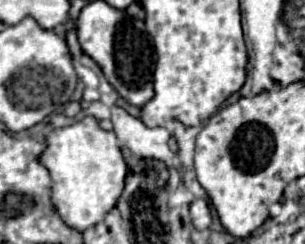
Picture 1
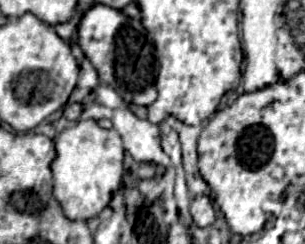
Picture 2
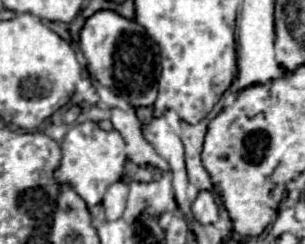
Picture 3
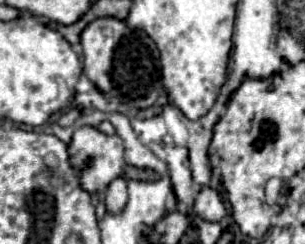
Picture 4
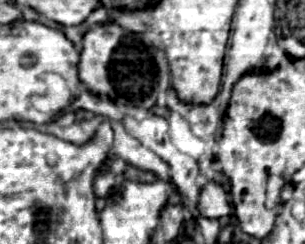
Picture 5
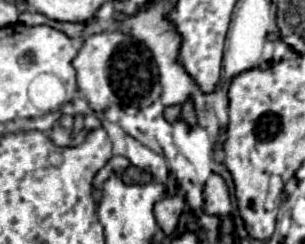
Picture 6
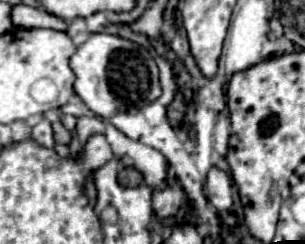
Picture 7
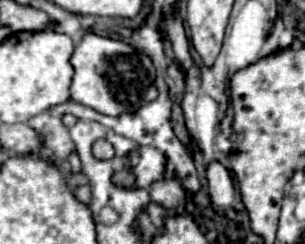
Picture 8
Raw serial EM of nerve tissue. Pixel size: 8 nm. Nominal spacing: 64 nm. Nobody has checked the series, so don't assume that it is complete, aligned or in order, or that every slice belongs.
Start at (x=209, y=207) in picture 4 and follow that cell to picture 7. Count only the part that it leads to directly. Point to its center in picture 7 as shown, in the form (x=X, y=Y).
(x=218, y=190)

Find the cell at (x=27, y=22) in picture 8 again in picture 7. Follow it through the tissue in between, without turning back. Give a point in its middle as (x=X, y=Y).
(x=22, y=17)

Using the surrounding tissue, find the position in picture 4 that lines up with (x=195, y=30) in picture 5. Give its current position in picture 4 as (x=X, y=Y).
(x=195, y=30)

